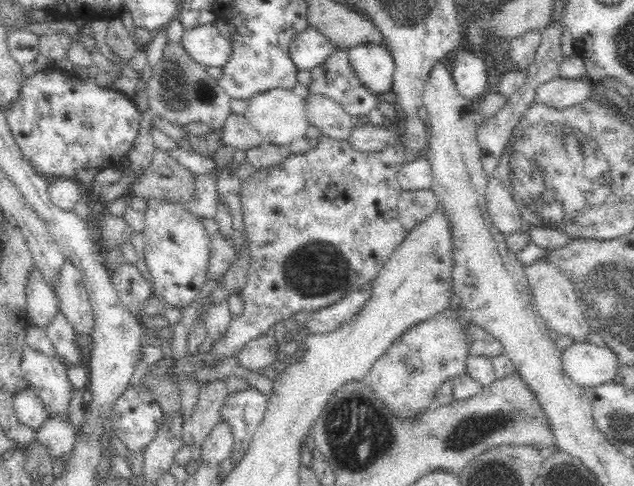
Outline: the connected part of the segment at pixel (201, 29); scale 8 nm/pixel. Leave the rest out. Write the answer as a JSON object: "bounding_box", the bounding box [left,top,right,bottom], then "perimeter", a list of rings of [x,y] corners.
{"bounding_box":[181,23,233,68],"perimeter":[[[197,23],[186,28],[181,42],[189,55],[207,68],[222,68],[233,50],[230,40],[219,33],[214,23]]]}

